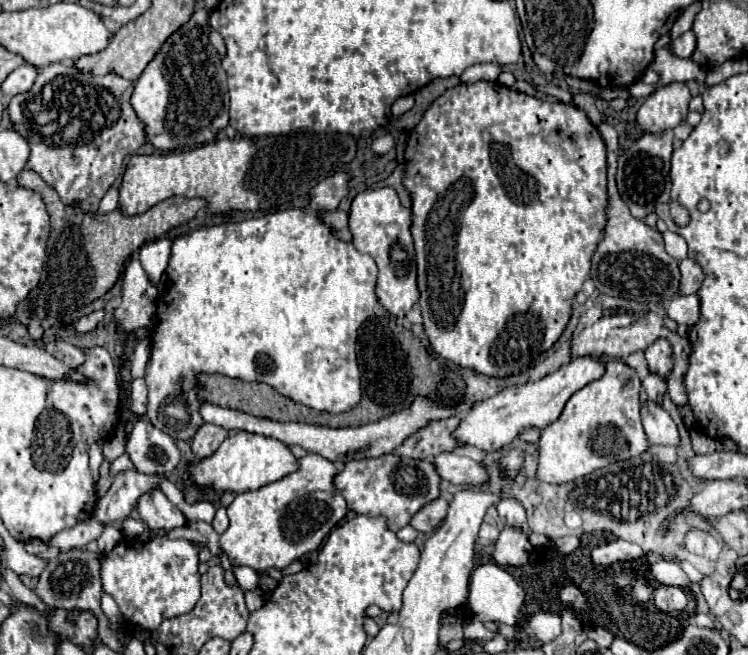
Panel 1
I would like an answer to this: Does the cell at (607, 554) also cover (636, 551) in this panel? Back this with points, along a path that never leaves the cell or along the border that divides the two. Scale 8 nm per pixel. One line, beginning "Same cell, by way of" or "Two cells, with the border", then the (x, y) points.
Same cell, by way of (622, 554)

